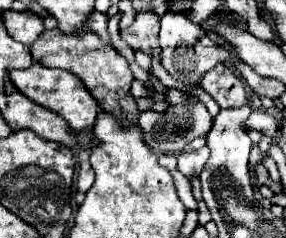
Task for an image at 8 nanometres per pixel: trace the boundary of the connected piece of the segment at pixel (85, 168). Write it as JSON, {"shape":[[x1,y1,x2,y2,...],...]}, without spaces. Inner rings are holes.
{"shape":[[85,148,85,150,79,152,77,188,79,188,81,192,87,192,87,190,93,186,93,182,95,182,95,174,93,174,93,168,91,168,91,164,89,164,89,154,91,154,89,148]]}

